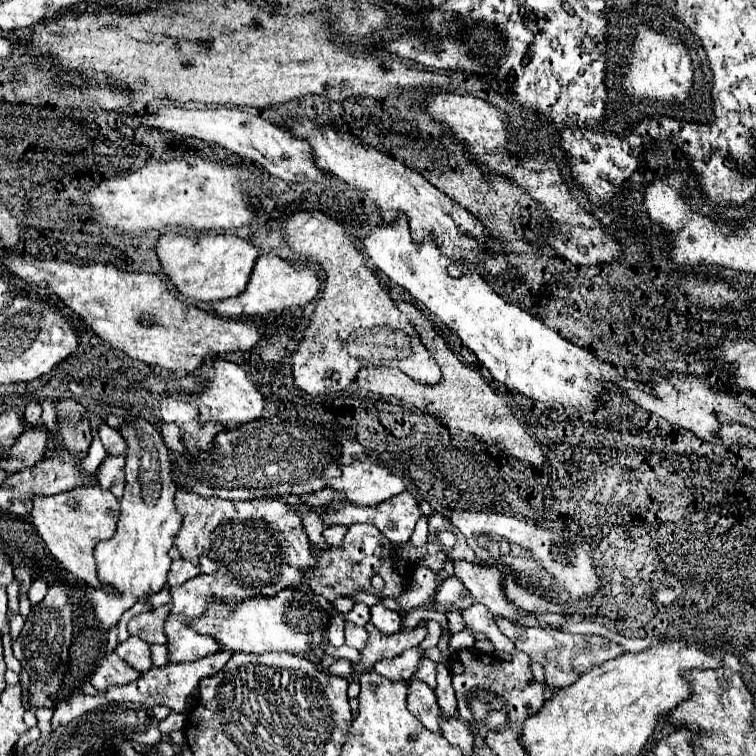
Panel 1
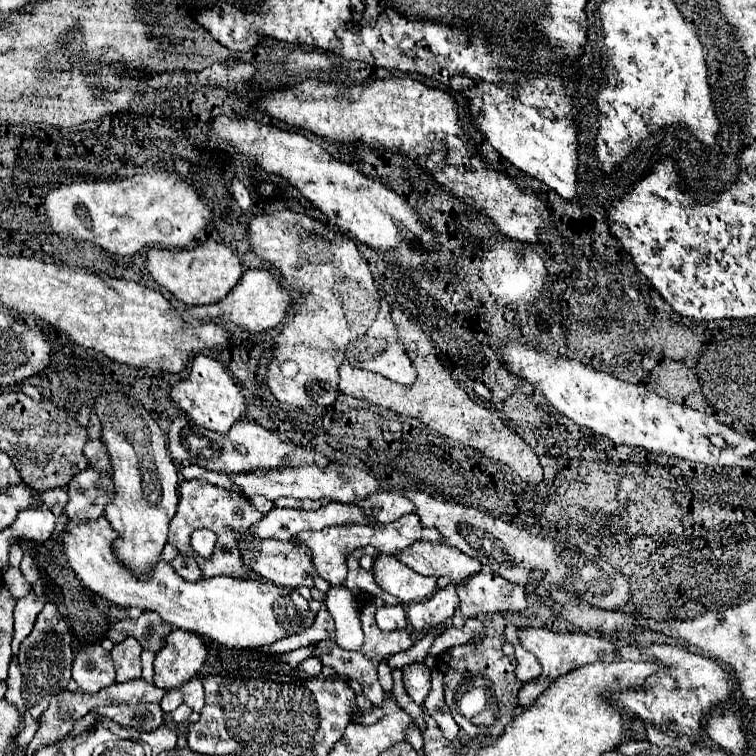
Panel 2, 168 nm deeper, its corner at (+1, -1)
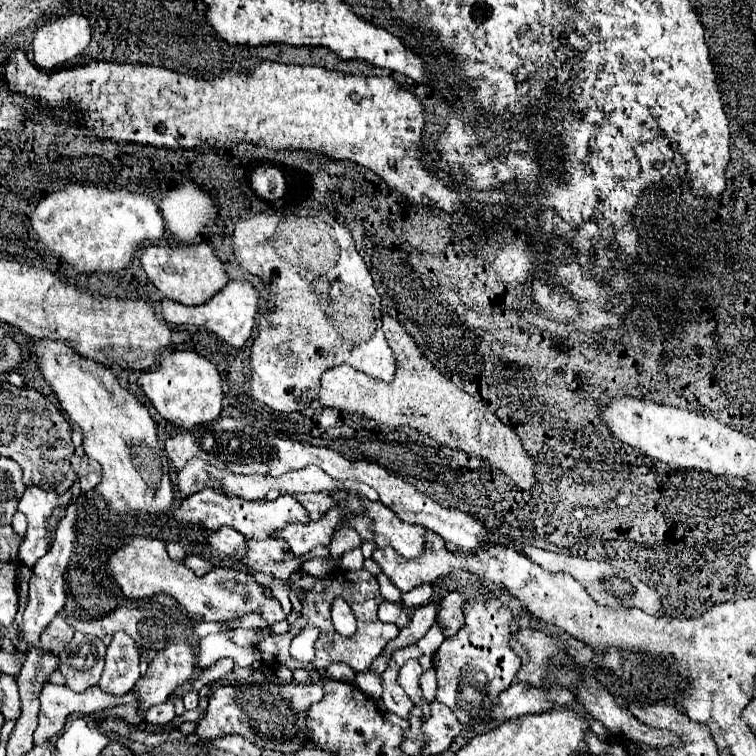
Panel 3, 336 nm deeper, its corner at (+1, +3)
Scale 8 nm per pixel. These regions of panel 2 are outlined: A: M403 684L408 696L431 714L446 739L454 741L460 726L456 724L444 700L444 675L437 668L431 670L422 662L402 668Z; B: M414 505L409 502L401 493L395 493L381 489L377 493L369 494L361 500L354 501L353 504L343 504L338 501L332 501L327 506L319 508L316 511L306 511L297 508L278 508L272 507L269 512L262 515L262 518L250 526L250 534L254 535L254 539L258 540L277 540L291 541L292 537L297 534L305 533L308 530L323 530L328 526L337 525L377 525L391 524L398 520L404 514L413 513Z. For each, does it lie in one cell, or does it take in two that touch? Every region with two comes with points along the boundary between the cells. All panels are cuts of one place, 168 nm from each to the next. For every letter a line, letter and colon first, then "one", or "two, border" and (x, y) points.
A: two, border (431, 671), (429, 691), (423, 701), (424, 707)
B: two, border (353, 504), (357, 505), (377, 522)

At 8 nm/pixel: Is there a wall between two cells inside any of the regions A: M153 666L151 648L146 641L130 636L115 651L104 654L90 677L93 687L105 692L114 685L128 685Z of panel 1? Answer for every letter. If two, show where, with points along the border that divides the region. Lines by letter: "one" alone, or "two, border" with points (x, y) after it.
A: two, border (113, 652), (128, 663), (142, 673)

